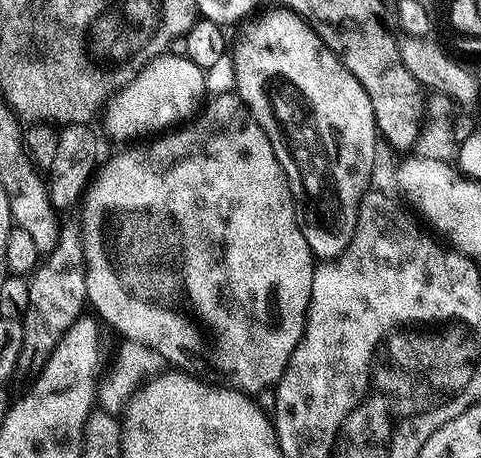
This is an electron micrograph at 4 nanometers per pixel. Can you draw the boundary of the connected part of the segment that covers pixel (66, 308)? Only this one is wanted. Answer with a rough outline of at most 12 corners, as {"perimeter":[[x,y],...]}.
{"perimeter":[[82,224],[28,278],[19,371],[42,369],[87,306]]}

